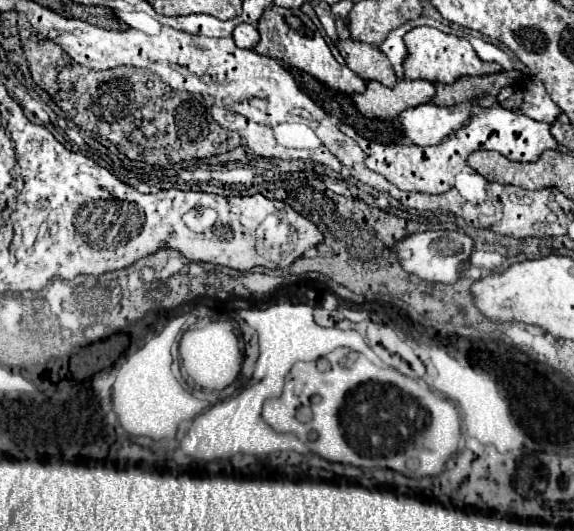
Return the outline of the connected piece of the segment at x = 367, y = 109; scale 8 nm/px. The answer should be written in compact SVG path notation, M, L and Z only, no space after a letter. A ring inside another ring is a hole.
M399 79L395 87L385 87L379 81L367 81L367 89L351 97L365 117L395 119L407 107L429 103L433 95L435 85L431 81Z

